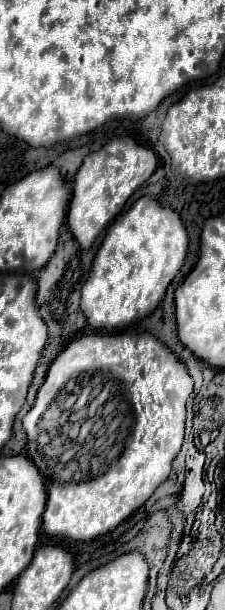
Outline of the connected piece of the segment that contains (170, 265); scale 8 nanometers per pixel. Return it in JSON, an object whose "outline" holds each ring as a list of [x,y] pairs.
{"outline":[[[151,197],[137,199],[125,213],[121,213],[107,229],[107,235],[95,255],[91,277],[83,285],[81,293],[81,309],[87,317],[87,323],[93,329],[105,329],[105,331],[119,331],[125,329],[125,325],[133,321],[145,319],[163,299],[169,283],[183,267],[185,255],[187,255],[187,231],[181,223],[179,215],[171,207],[163,207],[159,201]]]}

